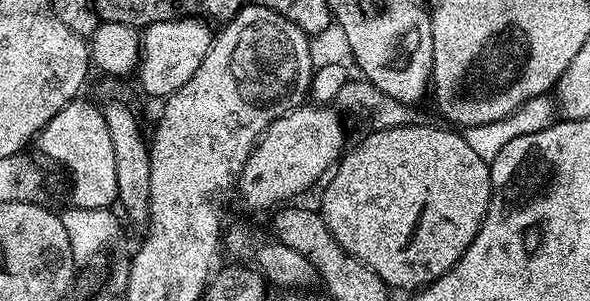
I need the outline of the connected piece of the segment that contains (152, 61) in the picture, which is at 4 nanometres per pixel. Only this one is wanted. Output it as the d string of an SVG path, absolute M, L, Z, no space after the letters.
M180 17L177 21L163 21L145 25L139 38L140 85L152 97L166 99L178 87L182 87L202 67L208 49L212 45L214 29L207 20L200 17Z

